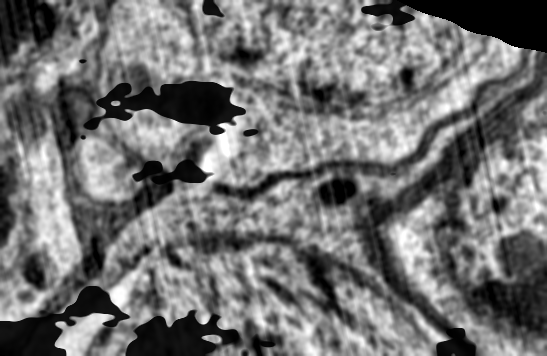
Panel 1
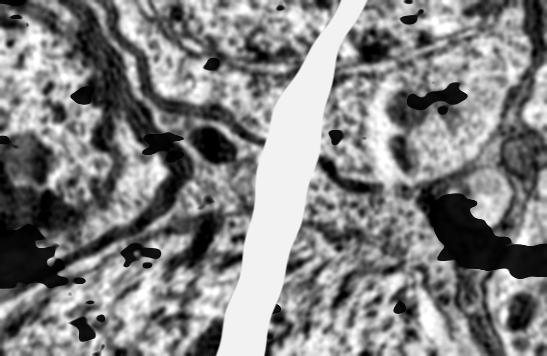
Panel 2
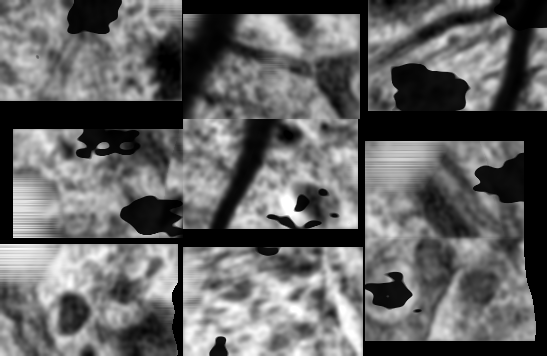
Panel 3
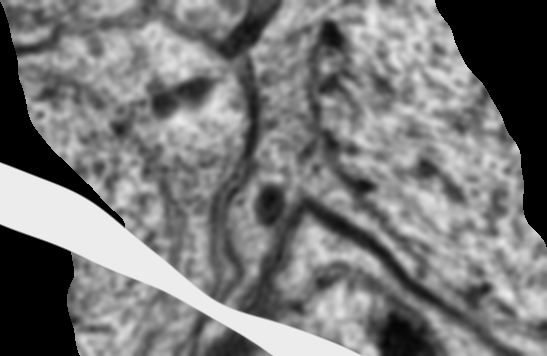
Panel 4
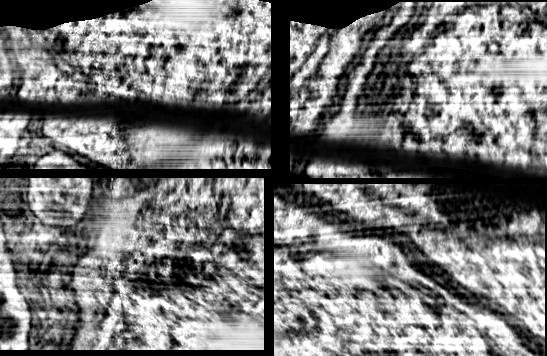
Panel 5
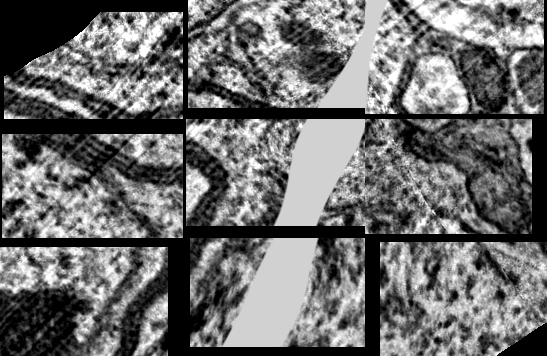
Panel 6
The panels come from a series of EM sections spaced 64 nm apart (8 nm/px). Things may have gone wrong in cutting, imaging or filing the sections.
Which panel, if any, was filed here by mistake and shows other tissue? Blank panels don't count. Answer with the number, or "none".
none

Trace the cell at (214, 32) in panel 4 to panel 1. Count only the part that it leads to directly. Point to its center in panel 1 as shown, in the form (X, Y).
(102, 175)

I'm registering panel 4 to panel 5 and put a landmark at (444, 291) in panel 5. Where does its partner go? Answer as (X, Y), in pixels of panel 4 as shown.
(464, 305)

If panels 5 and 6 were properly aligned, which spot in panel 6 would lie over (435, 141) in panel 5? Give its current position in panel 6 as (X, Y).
(36, 206)

